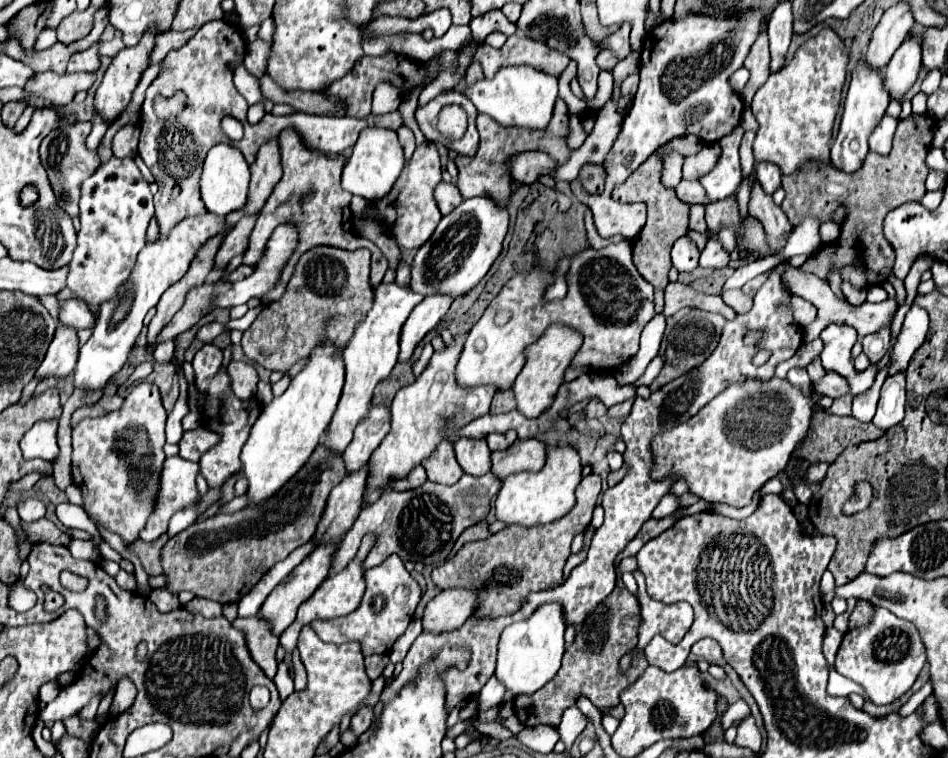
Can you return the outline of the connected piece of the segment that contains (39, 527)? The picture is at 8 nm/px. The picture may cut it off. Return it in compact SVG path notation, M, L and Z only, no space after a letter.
M40 518L38 522L22 522L20 524L22 530L26 532L26 540L30 544L34 542L48 542L54 546L68 546L70 544L70 536L60 532L48 518Z

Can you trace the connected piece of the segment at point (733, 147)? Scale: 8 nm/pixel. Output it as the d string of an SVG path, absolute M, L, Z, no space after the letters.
M739 125L718 142L722 148L722 156L720 156L718 164L714 166L712 172L708 172L706 176L702 176L702 180L698 180L704 186L704 190L708 192L710 202L732 196L736 192L736 188L740 186L742 178L740 178L739 147L744 132L744 128Z

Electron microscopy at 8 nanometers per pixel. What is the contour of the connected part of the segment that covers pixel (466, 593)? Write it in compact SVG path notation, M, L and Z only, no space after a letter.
M468 588L442 590L424 610L424 632L450 632L462 626L478 608L478 592Z

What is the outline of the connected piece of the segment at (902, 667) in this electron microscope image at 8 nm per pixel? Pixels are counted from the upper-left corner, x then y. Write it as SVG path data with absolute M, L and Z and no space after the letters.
M874 606L874 614L866 626L852 628L844 634L834 662L836 672L864 686L874 704L892 704L906 694L916 682L924 664L926 654L918 630L880 606Z

